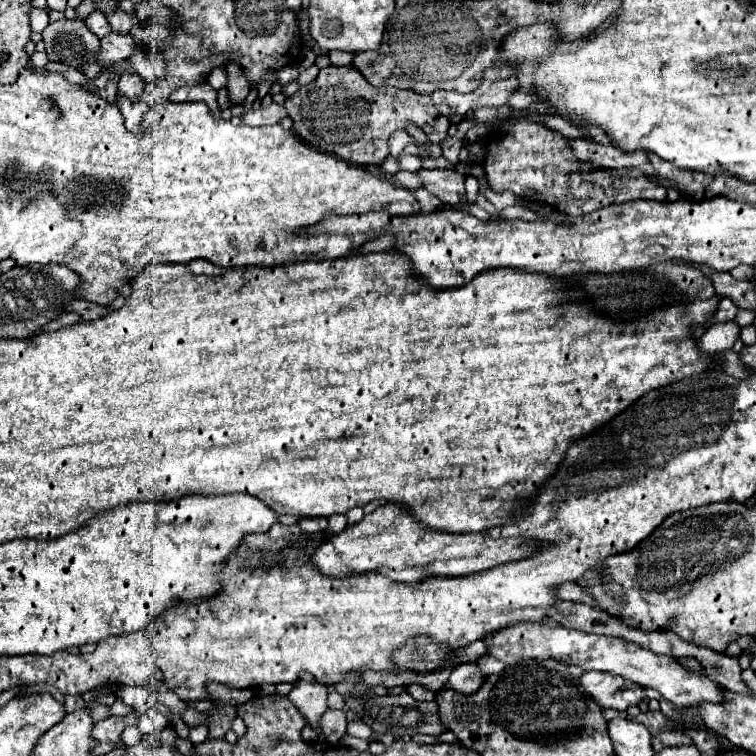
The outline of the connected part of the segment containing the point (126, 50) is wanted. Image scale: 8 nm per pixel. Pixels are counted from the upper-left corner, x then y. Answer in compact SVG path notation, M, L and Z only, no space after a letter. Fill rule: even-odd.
M111 32L101 38L101 48L97 52L97 64L113 66L125 58L129 58L135 50L135 40L129 34Z

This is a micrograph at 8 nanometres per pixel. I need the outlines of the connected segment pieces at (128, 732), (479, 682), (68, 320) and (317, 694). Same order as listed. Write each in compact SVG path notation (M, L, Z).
M137 726L127 727L121 735L121 742L124 746L126 745L127 747L131 747L139 743L141 739L142 734L140 733Z
M467 662L467 664L457 666L457 668L451 672L451 676L449 676L445 688L453 688L453 690L457 690L457 692L471 694L471 692L475 692L475 690L479 690L479 688L483 686L485 678L487 678L487 676L479 670L477 664Z
M61 314L61 316L57 316L55 320L51 320L49 324L45 324L43 326L43 332L55 332L55 330L59 330L59 328L67 328L67 326L73 326L75 322L79 322L79 316L77 314Z
M301 672L297 682L293 684L293 690L287 694L287 698L307 718L307 722L317 730L317 722L327 710L327 688L325 688L325 684L317 682L315 676L311 676L309 672Z

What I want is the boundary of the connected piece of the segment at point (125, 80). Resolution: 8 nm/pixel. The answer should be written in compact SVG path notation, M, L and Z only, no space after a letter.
M125 74L125 76L121 76L121 80L119 80L119 96L129 96L129 98L133 98L133 100L137 100L137 96L141 94L141 90L143 90L143 78L141 76L137 76L137 74Z

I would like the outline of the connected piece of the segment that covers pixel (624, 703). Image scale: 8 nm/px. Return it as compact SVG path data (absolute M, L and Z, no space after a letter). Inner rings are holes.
M587 672L581 676L581 686L585 692L601 706L601 708L615 708L627 710L629 706L639 704L645 698L645 690L641 686L633 686L629 690L621 688L621 678L603 674L603 672Z

